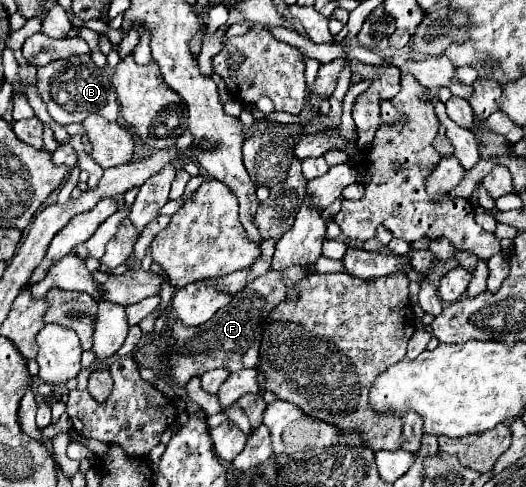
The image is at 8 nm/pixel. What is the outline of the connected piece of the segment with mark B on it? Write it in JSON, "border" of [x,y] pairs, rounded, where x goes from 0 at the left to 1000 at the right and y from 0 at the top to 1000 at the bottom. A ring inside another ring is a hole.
{"border":[[[167,111],[148,115],[148,123],[103,123],[87,136],[76,136],[68,152],[68,181],[87,209],[95,238],[114,255],[156,251],[156,242],[163,242],[167,234],[190,234],[202,246],[224,242],[228,218],[217,193],[213,152],[202,140],[186,140]]]}

